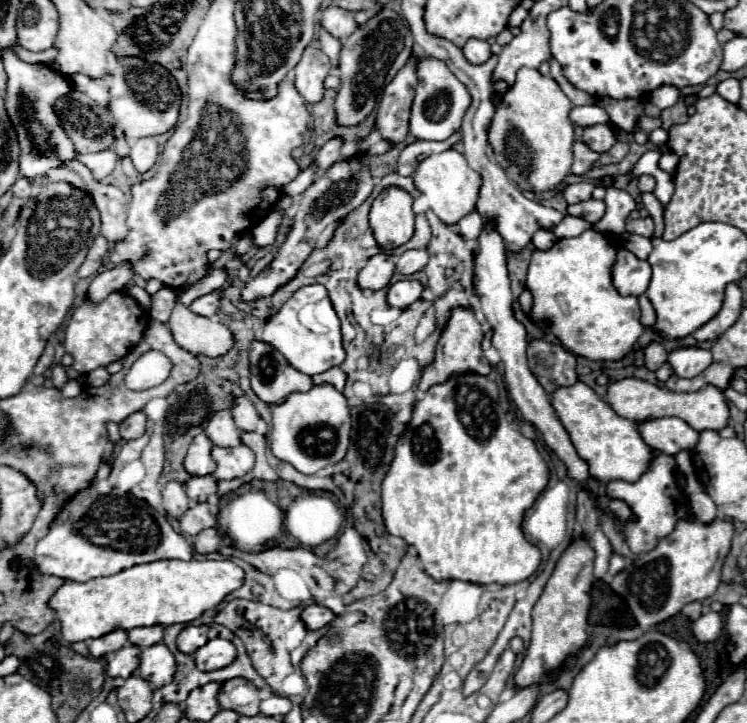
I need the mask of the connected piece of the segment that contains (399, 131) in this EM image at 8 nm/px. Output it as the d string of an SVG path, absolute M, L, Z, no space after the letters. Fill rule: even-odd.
M407 64L383 92L375 116L375 130L391 144L401 144L409 134L409 108L415 86L417 74L413 72L413 64Z

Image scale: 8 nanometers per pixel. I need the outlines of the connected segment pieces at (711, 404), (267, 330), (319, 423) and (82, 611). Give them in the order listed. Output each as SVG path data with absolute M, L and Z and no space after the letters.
M625 378L619 382L609 384L607 392L607 402L611 408L633 422L645 422L645 420L655 420L661 416L677 416L685 420L693 430L723 430L727 426L727 420L731 416L729 404L725 398L725 392L707 384L705 388L699 388L695 392L671 392L665 388L659 388L655 384L649 384L639 378Z
M311 284L297 290L263 326L263 342L273 344L293 368L303 374L315 376L333 366L341 366L345 350L341 344L341 324L329 300L325 286Z
M319 384L307 392L289 394L281 404L273 404L271 452L299 472L315 474L321 468L343 460L349 448L349 430L351 418L343 392L331 384Z
M157 560L137 564L113 576L93 578L85 584L65 582L49 600L61 622L63 638L73 644L101 638L113 630L131 630L153 624L189 624L205 610L213 610L227 594L243 584L245 572L231 560Z

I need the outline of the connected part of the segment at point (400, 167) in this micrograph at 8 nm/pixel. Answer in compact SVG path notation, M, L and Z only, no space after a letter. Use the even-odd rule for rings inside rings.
M453 134L449 140L443 140L443 142L425 142L425 140L415 140L413 144L407 144L397 160L397 174L401 176L411 176L413 174L413 168L417 166L417 160L423 160L425 156L431 156L431 154L439 154L443 152L445 148L451 148L457 140L461 138L461 134Z

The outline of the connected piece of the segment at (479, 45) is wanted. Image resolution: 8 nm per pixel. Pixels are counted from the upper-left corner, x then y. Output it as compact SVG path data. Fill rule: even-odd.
M469 38L463 46L463 54L469 62L473 64L483 64L489 56L491 56L491 50L489 50L489 44L485 40L477 40L477 38Z

